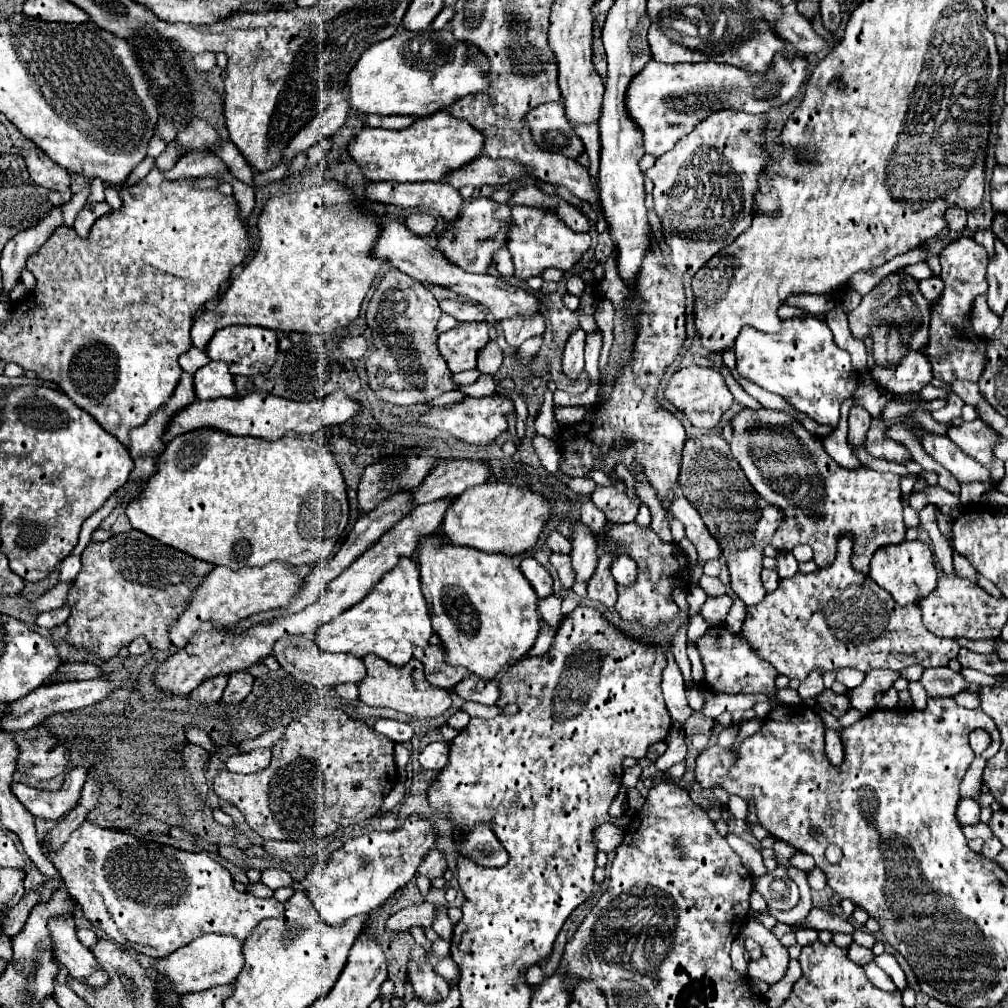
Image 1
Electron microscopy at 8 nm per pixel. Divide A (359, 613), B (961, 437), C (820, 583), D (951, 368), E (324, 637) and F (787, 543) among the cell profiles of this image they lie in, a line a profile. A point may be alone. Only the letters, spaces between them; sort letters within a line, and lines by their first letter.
A E
B
C
D
F

